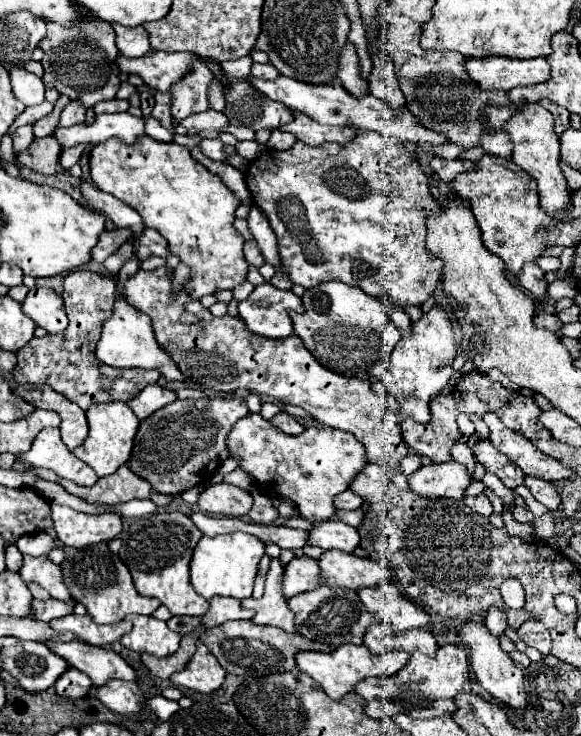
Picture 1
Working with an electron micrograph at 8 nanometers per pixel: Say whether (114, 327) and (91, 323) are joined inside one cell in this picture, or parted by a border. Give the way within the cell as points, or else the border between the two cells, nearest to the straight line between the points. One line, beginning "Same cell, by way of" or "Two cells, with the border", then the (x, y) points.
Two cells, with the border (117, 298), (113, 315), (104, 321), (95, 356), (103, 364), (117, 369), (158, 369), (162, 377)

